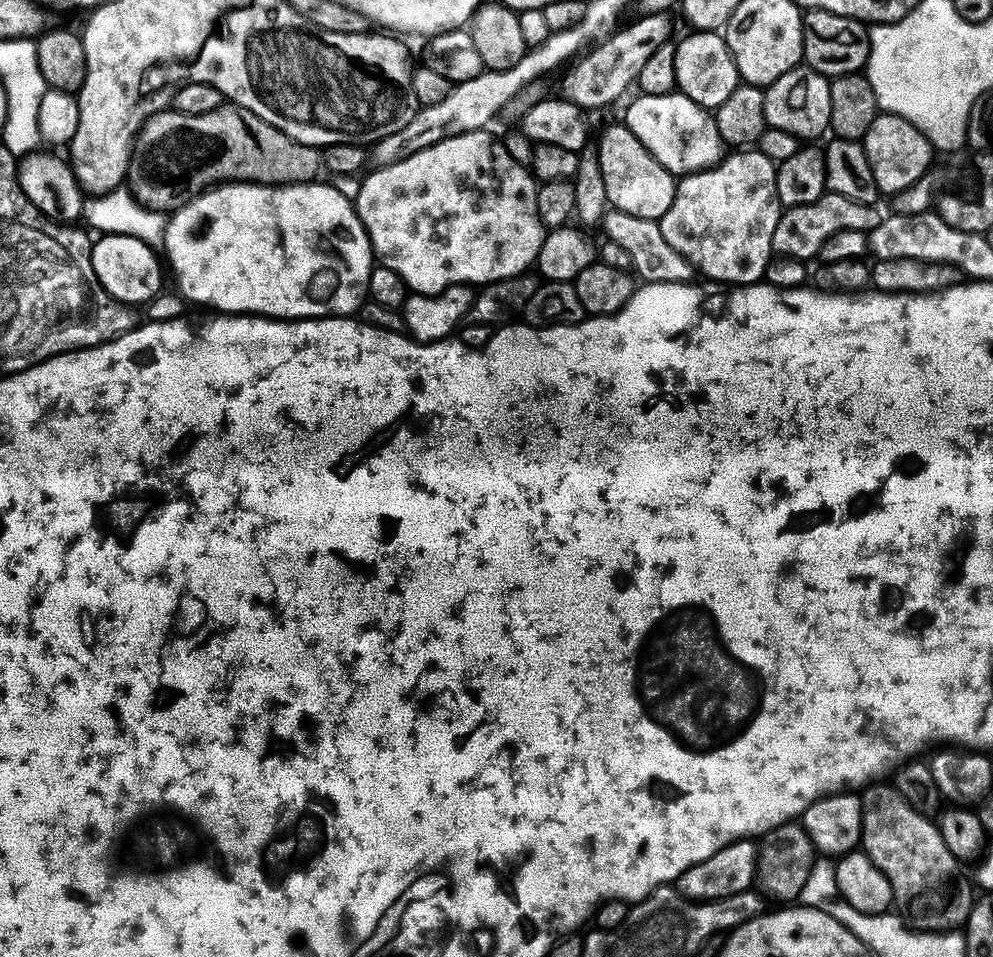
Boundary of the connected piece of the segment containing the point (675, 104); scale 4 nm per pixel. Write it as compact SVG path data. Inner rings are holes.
M679 90L666 94L636 94L622 116L629 130L666 166L666 170L679 178L689 172L701 172L720 163L726 155L722 134L718 134L715 115Z

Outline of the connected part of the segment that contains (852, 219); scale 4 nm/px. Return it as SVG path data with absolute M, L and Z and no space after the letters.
M825 191L818 202L810 202L806 206L784 208L778 218L778 226L774 226L774 242L772 251L777 257L792 257L794 260L810 262L816 260L820 248L834 234L842 230L858 230L859 232L872 232L882 219L876 204L854 202L854 198L842 198L842 194Z

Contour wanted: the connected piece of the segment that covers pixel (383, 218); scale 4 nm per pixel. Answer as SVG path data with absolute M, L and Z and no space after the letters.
M488 130L463 132L457 136L451 136L434 146L426 146L426 150L418 150L418 154L410 154L393 164L373 167L368 174L368 177L363 177L360 180L360 189L354 201L356 213L370 238L375 259L383 267L394 270L394 274L398 274L398 278L402 278L402 282L412 292L434 294L455 284L467 284L469 286L493 284L511 276L525 275L535 265L536 255L538 250L542 250L542 242L546 235L546 229L544 223L540 220L538 206L536 205L538 181L525 165L519 164L510 156L504 143L499 139L495 140L488 133Z

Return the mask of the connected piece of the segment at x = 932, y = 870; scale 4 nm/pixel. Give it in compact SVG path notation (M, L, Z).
M873 782L863 789L864 825L860 831L862 850L886 874L893 897L908 900L907 915L921 930L956 930L968 919L974 896L956 877L958 861L946 846L935 819L927 820L919 807L906 802L891 783Z

